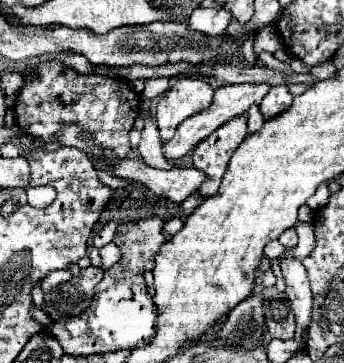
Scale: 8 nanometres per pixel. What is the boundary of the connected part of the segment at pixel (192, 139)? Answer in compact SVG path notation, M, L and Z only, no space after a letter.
M226 84L226 86L220 86L220 88L216 90L216 94L214 94L212 104L210 104L206 110L202 110L202 112L190 116L188 120L184 120L184 122L176 128L174 138L162 144L162 152L164 152L166 160L178 160L178 158L186 156L198 142L202 142L206 136L210 136L210 134L212 134L216 128L220 128L226 120L244 114L252 104L260 104L268 90L270 90L268 84Z

